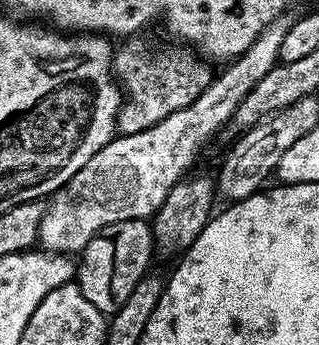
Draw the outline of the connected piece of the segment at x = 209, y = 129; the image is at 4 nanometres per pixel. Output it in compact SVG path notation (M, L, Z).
M287 16L277 19L274 24L268 25L258 39L238 58L231 63L225 64L224 69L218 75L213 76L212 82L190 103L190 107L182 107L182 111L174 111L162 119L154 127L146 131L138 131L134 135L117 135L112 138L98 155L82 167L82 171L74 174L65 185L52 194L44 210L44 218L40 224L39 244L50 253L67 253L69 255L79 254L90 243L94 235L98 235L107 225L113 225L119 221L129 221L138 219L139 221L151 219L162 207L166 195L181 181L189 172L192 160L196 157L196 152L219 131L225 124L231 122L235 109L242 103L252 88L260 79L265 78L266 73L280 61L280 52L282 51L282 39L286 39L286 33L290 31L292 21Z

